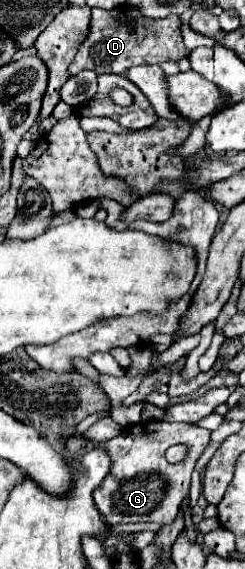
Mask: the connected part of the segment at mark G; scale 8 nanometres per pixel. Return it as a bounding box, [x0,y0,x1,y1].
[95,421,209,525]

